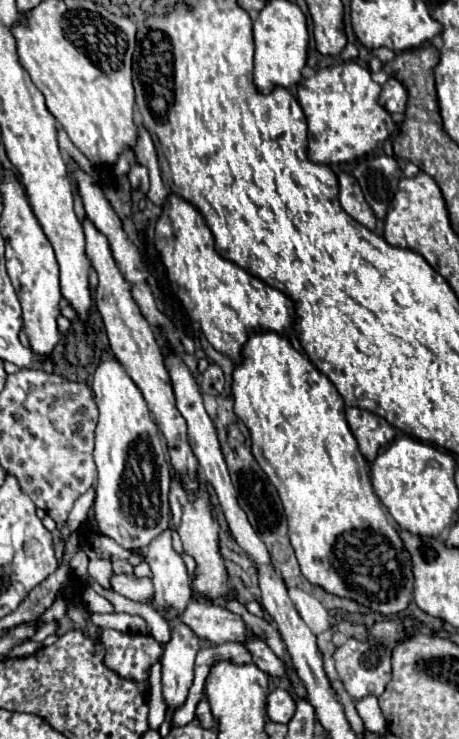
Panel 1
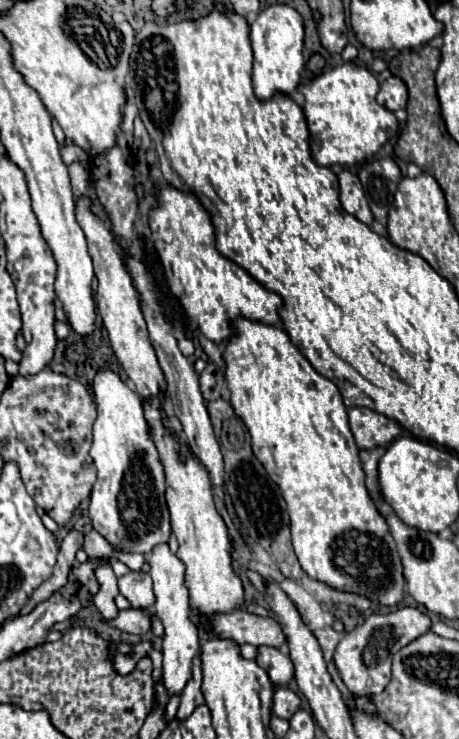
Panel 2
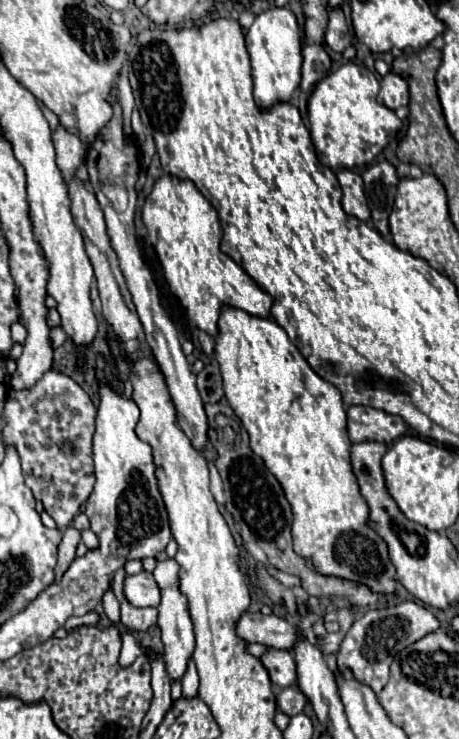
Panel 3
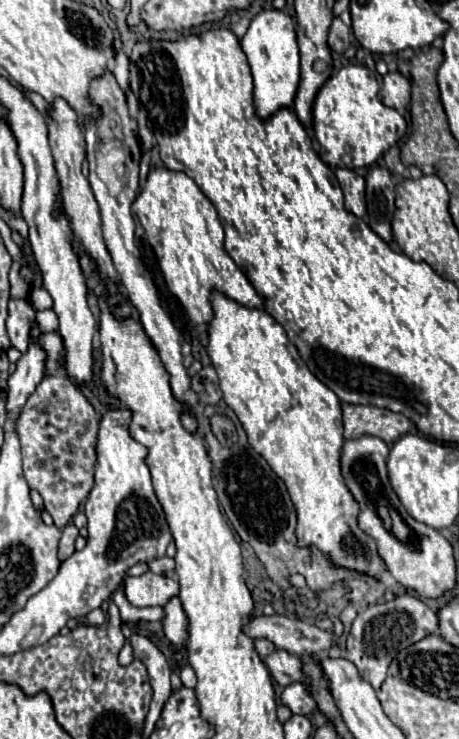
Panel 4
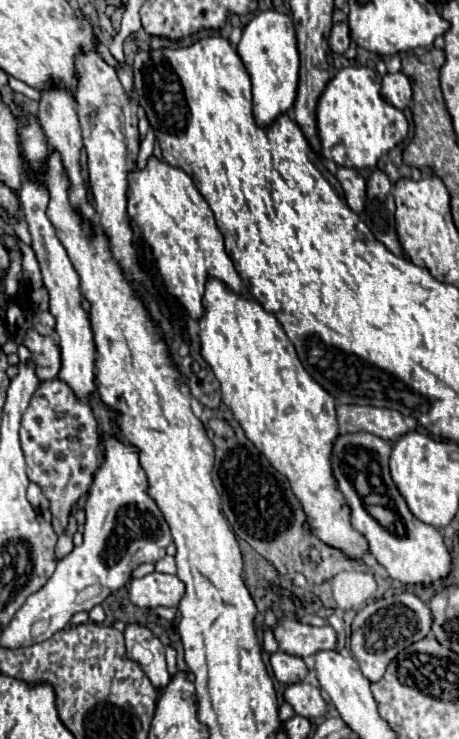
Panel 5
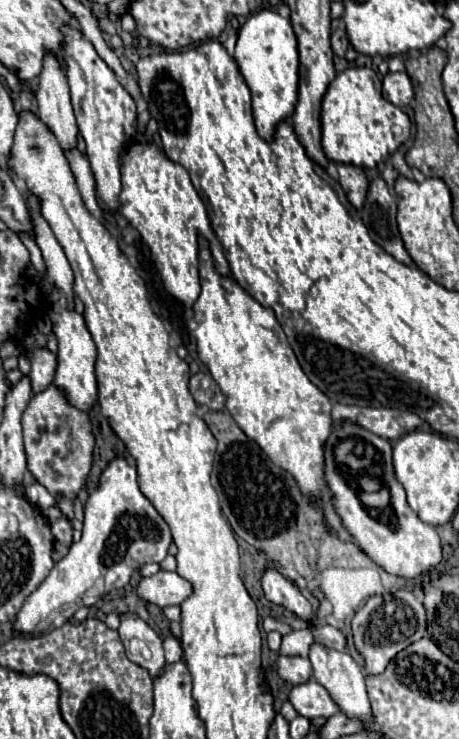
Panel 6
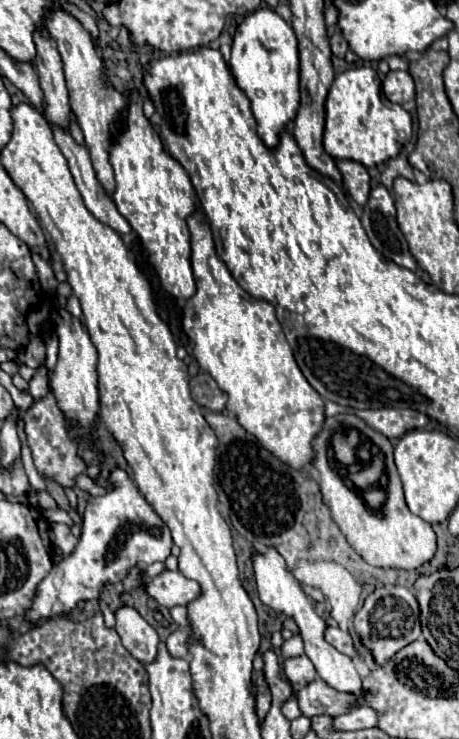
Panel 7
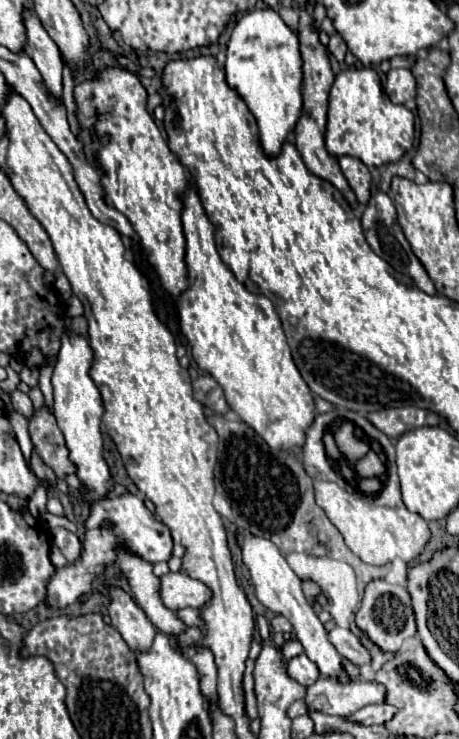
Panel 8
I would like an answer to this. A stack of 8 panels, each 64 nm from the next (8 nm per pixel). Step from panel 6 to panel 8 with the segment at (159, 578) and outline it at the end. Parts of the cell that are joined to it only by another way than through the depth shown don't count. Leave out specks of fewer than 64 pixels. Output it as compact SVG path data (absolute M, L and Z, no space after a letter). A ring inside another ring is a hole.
M168 572L160 580L162 580L160 596L164 604L172 610L180 610L186 606L202 608L212 600L210 588L184 572Z

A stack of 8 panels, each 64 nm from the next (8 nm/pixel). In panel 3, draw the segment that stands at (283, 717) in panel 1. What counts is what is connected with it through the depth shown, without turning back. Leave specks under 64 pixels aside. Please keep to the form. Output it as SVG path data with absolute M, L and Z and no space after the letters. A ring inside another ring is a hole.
M294 684L294 686L288 686L280 692L278 696L278 708L282 712L286 712L288 716L294 716L294 714L300 714L306 706L308 698L302 694L302 690Z

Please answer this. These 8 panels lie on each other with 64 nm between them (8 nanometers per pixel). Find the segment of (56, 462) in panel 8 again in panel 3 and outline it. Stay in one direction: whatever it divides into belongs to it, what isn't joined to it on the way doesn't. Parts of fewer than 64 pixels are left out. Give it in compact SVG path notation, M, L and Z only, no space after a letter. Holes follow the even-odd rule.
M50 370L34 388L10 392L4 418L4 444L16 444L26 486L34 498L42 500L58 528L66 528L94 488L92 436L96 406L72 378Z

